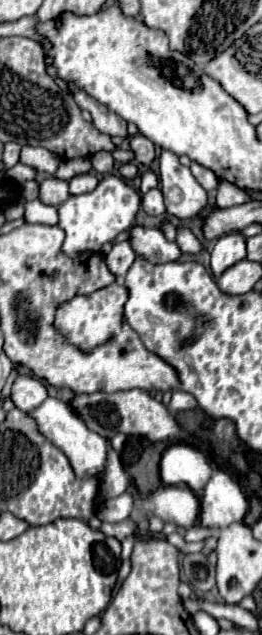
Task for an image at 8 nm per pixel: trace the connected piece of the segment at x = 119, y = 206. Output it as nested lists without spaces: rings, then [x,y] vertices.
[[[109,175],[99,181],[97,189],[85,195],[71,195],[69,201],[59,205],[59,227],[67,233],[63,253],[75,257],[81,251],[101,251],[103,243],[113,241],[121,231],[127,231],[141,209],[141,195],[123,177]]]

